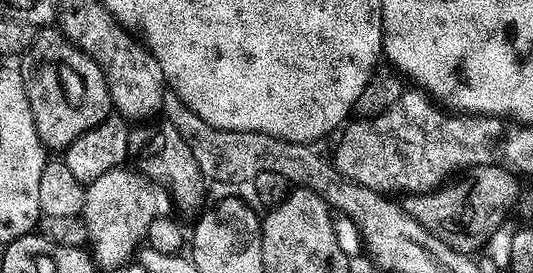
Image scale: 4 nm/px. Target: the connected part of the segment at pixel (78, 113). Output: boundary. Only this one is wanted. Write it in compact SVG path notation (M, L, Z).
M45 25L37 30L30 49L18 59L22 81L26 81L26 97L30 97L30 109L34 113L34 129L38 131L42 145L52 153L63 152L65 147L78 141L78 137L82 137L82 133L86 133L90 129L94 129L94 125L106 121L114 111L110 89L106 85L106 77L102 73L102 69L88 55L81 54L79 56L79 75L75 65L68 60L68 55L75 56L76 54L76 47L64 36L63 31L55 26Z

